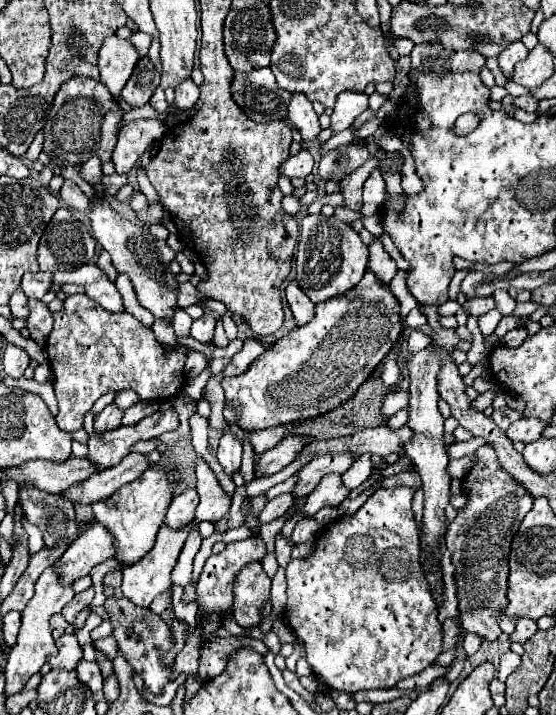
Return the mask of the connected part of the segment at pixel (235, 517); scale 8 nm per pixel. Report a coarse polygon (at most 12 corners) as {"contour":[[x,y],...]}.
{"contour":[[238,487],[231,510],[229,528],[243,524],[241,500],[245,498],[245,488]]}

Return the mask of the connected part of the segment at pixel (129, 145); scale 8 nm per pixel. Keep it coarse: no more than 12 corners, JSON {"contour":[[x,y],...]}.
{"contour":[[133,120],[121,128],[113,150],[119,174],[161,140],[157,120]]}

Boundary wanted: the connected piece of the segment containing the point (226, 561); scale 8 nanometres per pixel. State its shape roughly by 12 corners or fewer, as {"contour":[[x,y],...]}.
{"contour":[[261,536],[227,544],[195,582],[203,640],[231,616],[237,572],[267,554]]}

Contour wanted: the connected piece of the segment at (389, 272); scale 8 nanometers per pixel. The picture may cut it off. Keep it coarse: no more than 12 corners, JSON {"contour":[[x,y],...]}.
{"contour":[[379,238],[369,244],[369,270],[385,286],[397,274]]}

